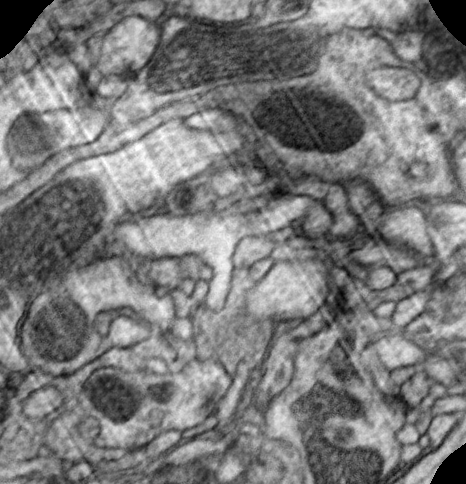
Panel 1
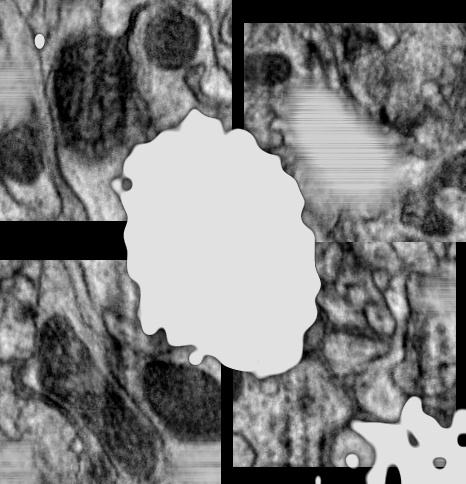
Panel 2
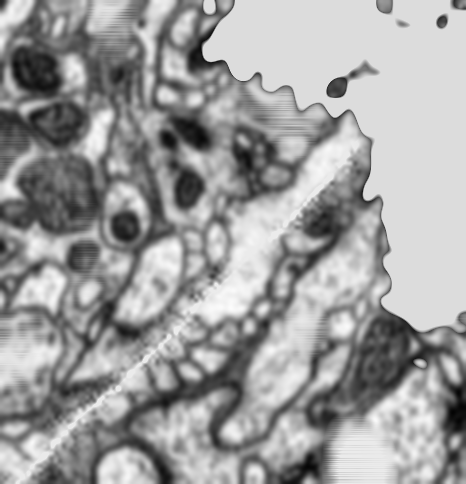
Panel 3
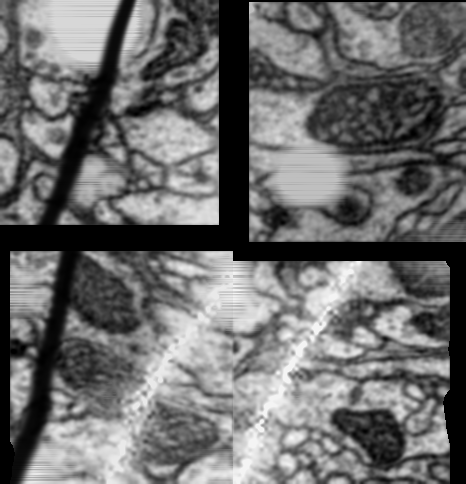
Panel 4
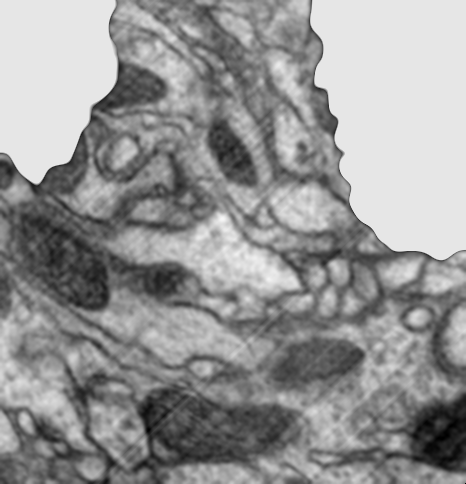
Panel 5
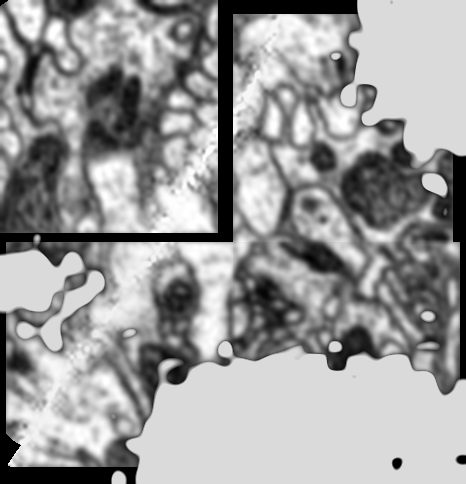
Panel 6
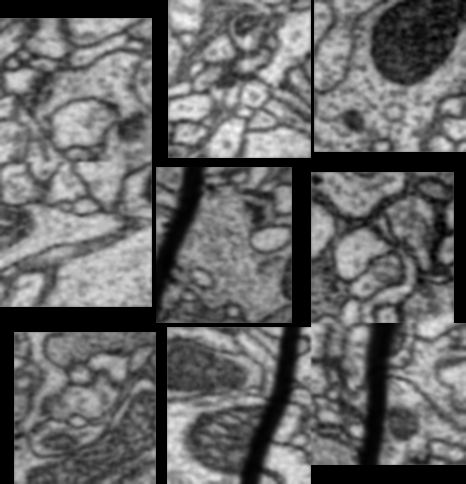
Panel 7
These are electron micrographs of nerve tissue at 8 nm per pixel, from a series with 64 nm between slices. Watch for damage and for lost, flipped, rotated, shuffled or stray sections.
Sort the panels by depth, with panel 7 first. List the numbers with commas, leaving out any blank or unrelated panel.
7, 2, 1, 4, 5, 6, 3

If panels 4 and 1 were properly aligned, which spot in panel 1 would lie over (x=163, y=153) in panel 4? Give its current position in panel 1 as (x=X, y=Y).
(x=289, y=268)

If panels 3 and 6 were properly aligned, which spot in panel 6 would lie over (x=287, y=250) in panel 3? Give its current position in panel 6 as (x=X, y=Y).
(x=180, y=266)

